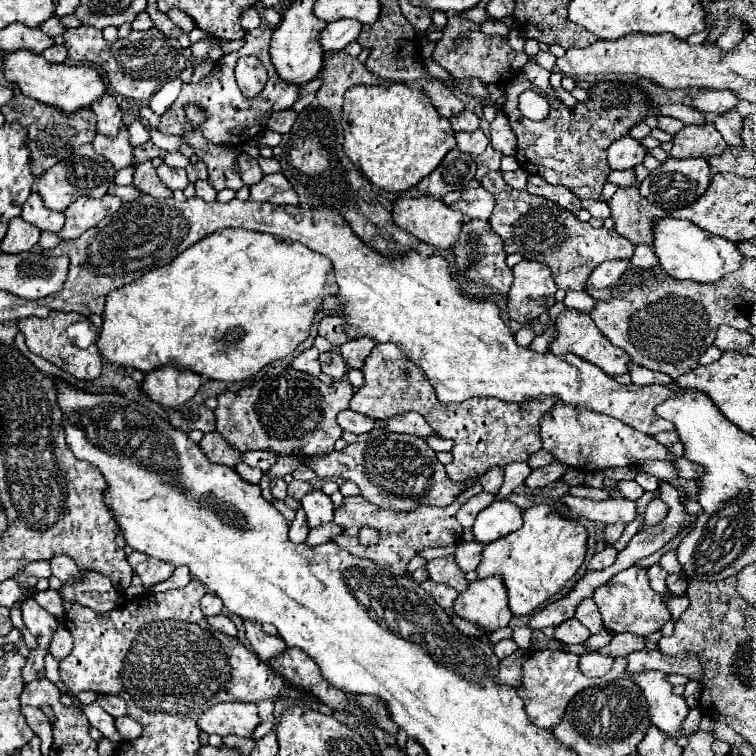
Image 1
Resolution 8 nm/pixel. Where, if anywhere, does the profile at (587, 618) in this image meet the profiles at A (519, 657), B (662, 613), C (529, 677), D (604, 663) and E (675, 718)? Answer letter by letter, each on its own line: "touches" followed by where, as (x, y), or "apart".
A: apart
B: touches (598, 611)
C: apart
D: apart
E: apart

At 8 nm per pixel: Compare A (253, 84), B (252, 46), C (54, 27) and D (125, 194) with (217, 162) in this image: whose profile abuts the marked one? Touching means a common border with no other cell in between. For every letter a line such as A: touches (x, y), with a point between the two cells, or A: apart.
A: apart
B: touches (212, 142)
C: apart
D: apart

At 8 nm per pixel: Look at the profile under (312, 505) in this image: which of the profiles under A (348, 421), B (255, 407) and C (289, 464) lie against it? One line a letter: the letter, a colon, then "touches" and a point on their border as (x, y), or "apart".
A: apart
B: apart
C: apart

